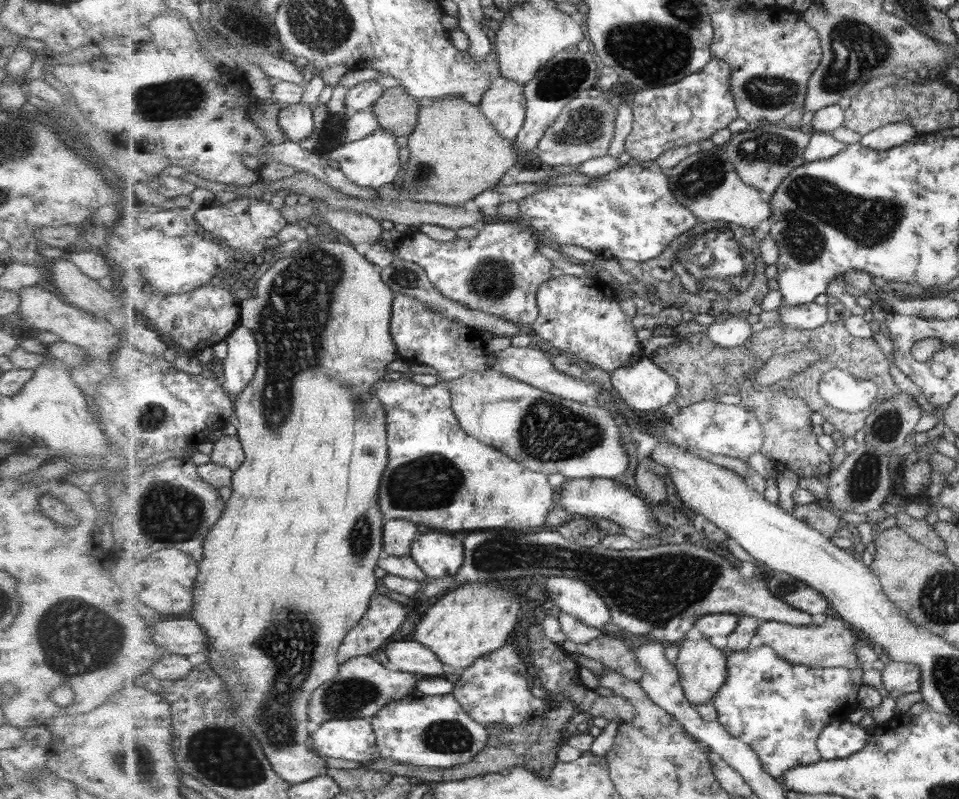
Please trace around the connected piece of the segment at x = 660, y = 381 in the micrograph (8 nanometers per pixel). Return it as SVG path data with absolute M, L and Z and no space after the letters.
M652 357L621 367L610 374L617 395L637 410L654 411L671 402L680 394L679 381L666 369L655 364Z

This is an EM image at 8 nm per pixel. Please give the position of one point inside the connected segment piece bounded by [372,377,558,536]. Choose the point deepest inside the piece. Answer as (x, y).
(439, 476)

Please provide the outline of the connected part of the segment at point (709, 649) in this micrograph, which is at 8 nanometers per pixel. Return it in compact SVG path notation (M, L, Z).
M707 637L686 638L679 646L677 671L687 699L695 704L707 704L727 682L727 650L715 648Z

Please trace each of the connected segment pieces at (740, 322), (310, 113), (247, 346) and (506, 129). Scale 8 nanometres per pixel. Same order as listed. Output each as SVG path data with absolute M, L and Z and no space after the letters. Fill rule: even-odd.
M728 315L719 319L707 328L707 334L719 346L737 348L743 346L753 334L753 326L745 315Z
M307 103L288 105L280 112L279 124L291 141L309 138L315 130L314 107Z
M242 324L226 340L228 355L224 359L222 386L232 398L241 396L254 379L259 366L261 349L257 337Z
M501 77L485 92L480 108L505 139L514 141L525 124L528 100L525 85Z

